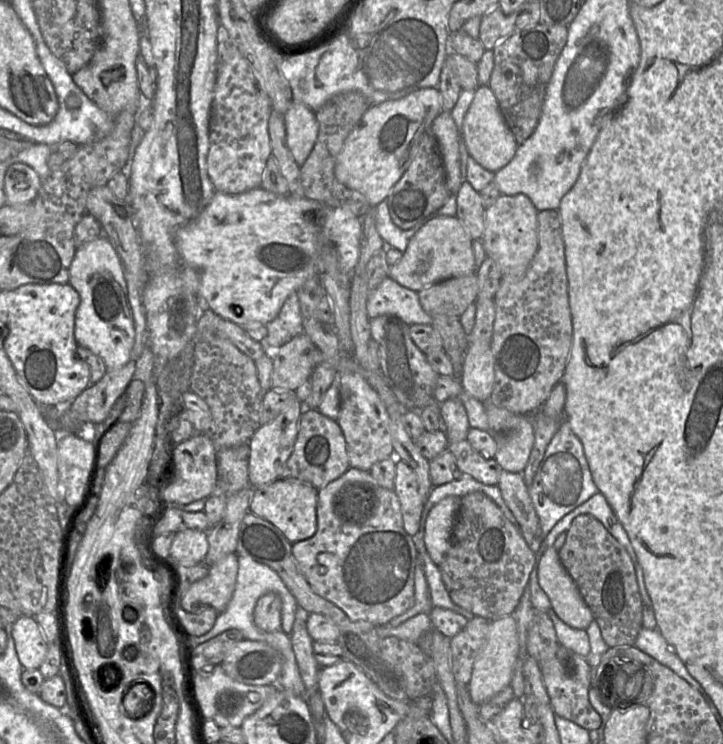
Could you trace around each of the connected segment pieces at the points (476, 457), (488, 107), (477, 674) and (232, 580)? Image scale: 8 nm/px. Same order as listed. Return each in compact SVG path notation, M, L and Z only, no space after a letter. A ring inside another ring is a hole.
M466 439L449 441L447 449L454 455L460 475L469 475L487 485L498 484L501 466L495 459L483 457Z
M487 85L478 86L475 90L474 98L464 116L462 138L469 155L493 173L506 166L516 153L518 143L501 114L494 93Z
M509 615L490 620L487 641L475 660L468 684L470 698L476 705L481 706L511 684L518 652L518 627L515 617Z
M231 553L209 566L208 575L193 583L182 599L183 608L199 613L212 607L222 613L230 602L238 575L238 554Z

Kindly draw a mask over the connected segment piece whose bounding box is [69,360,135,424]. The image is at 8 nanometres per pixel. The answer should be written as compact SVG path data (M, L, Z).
M134 360L115 371L106 371L98 382L88 385L71 401L69 410L82 423L103 422L115 402L125 393L134 371Z

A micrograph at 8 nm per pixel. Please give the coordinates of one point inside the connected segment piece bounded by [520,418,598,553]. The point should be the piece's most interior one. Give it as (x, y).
(563, 481)

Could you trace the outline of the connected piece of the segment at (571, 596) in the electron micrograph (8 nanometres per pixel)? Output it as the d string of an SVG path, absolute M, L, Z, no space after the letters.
M553 546L544 550L538 564L537 572L540 587L549 597L551 608L558 618L572 628L586 630L594 620L593 614L583 600L577 585L562 565L558 551Z

